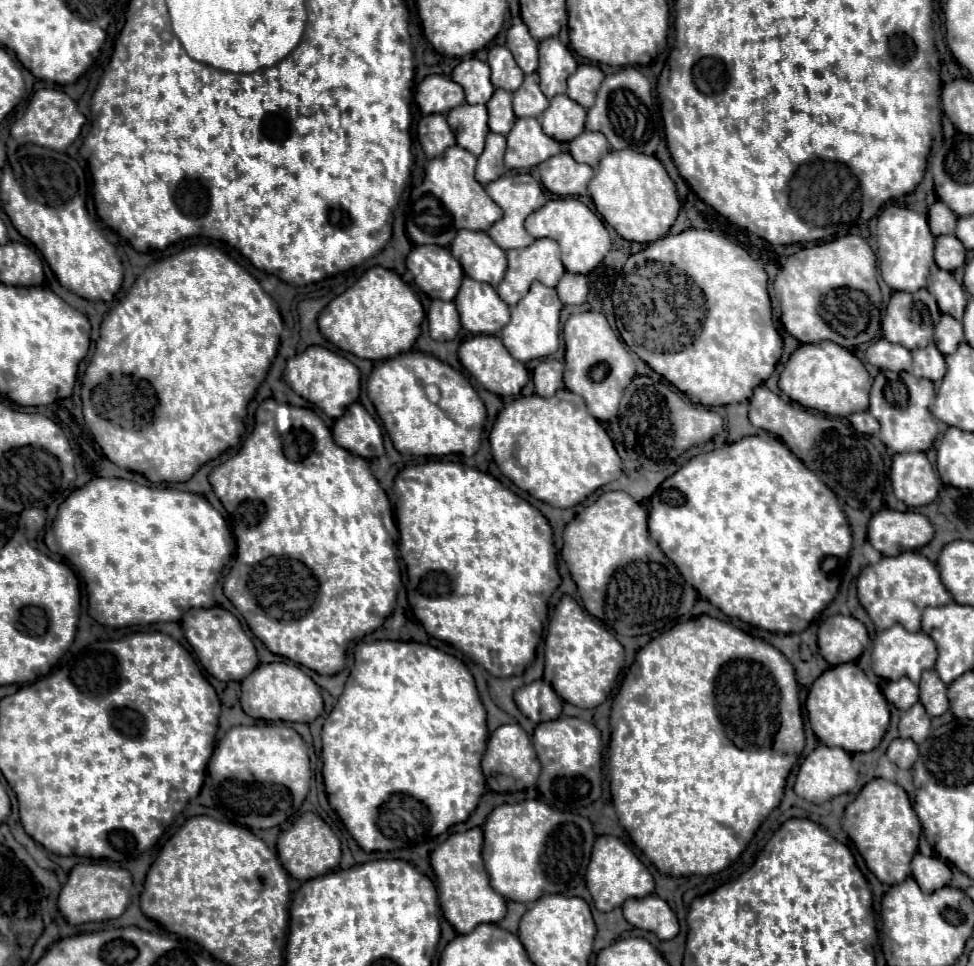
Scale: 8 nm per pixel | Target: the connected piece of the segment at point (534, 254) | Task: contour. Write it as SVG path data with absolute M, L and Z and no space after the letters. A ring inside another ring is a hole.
M547 237L537 239L529 247L507 251L507 261L509 261L509 267L507 267L505 279L497 287L497 293L511 307L529 291L529 285L533 281L541 281L547 287L555 287L559 283L559 279L563 277L563 273L565 273L565 267L563 267L561 257L559 257L559 245L553 239L547 239Z

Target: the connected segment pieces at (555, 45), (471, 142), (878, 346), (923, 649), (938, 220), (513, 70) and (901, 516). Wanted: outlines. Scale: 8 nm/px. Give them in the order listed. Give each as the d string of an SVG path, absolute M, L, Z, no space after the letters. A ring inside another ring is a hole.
M555 37L539 43L539 85L547 99L565 93L567 77L577 69L571 51Z
M459 105L449 111L447 123L457 137L457 145L471 151L473 155L483 153L485 137L489 133L487 127L487 107L485 105ZM451 119L451 121L449 121Z
M887 339L875 341L867 353L865 359L875 365L877 369L889 369L889 371L911 371L911 353L895 343L889 343Z
M893 625L891 629L881 631L875 637L873 653L871 653L871 667L873 667L875 675L879 675L883 679L897 681L899 677L909 677L911 681L919 683L921 673L925 669L931 669L935 665L935 661L937 661L937 647L931 641L931 637L927 637L927 633L923 633L923 631L909 633L901 625Z
M935 201L929 209L931 233L935 237L951 235L951 233L955 233L955 225L957 225L957 215L951 209L947 209L947 205L943 205L943 201Z
M495 45L489 49L487 63L491 67L491 83L499 89L515 91L521 83L525 73L519 69L515 59L511 57L511 51L505 45Z
M881 509L869 521L869 543L885 557L917 551L933 539L933 525L921 513Z

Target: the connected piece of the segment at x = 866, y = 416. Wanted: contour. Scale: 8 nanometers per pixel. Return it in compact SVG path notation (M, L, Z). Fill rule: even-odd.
M869 411L853 413L849 417L849 421L855 427L855 431L859 431L859 433L867 433L867 435L877 435L879 433L879 421L875 421L875 417L871 417Z

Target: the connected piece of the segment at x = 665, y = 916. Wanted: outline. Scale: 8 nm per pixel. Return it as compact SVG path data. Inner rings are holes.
M657 895L641 899L627 899L623 903L623 917L639 929L655 933L659 939L673 939L679 933L679 923L671 907Z

